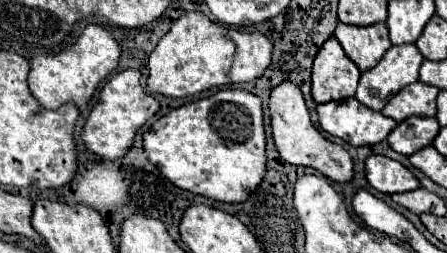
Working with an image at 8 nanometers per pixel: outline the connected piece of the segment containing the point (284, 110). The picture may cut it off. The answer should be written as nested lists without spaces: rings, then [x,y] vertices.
[[[281,83],[271,91],[269,99],[269,109],[271,109],[271,129],[273,129],[273,139],[277,145],[277,151],[281,153],[281,159],[285,159],[291,165],[303,165],[317,169],[321,175],[335,183],[349,183],[353,179],[353,161],[351,155],[337,143],[331,143],[325,139],[311,123],[305,99],[293,83]]]

